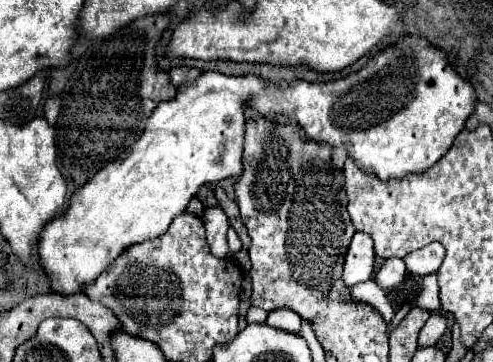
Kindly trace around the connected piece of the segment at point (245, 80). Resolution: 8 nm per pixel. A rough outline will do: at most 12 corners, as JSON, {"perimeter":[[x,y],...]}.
{"perimeter":[[417,37],[329,83],[205,71],[45,225],[55,291],[243,173],[249,109],[381,181],[435,165],[475,91]]}

